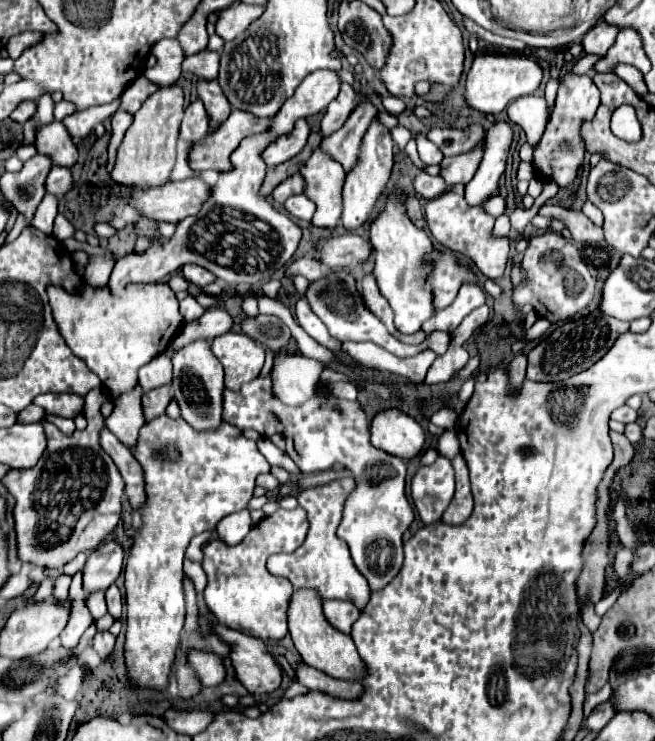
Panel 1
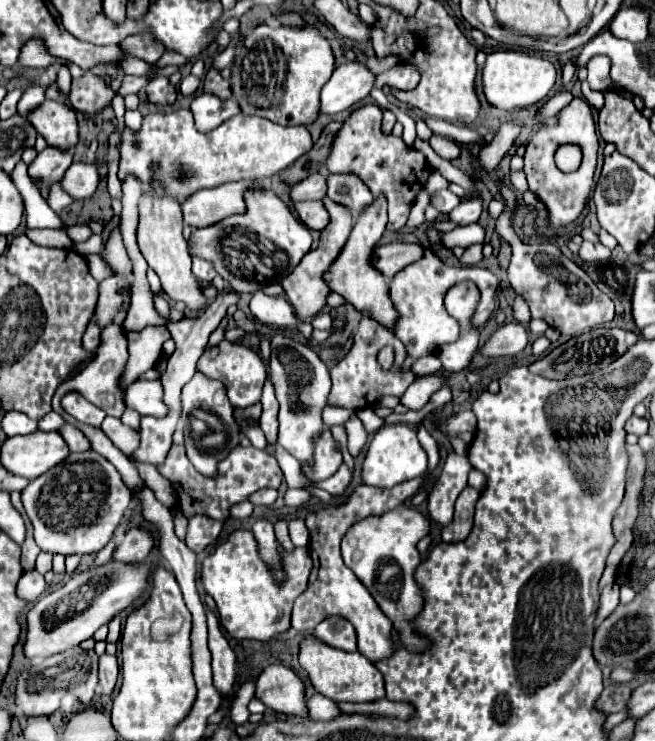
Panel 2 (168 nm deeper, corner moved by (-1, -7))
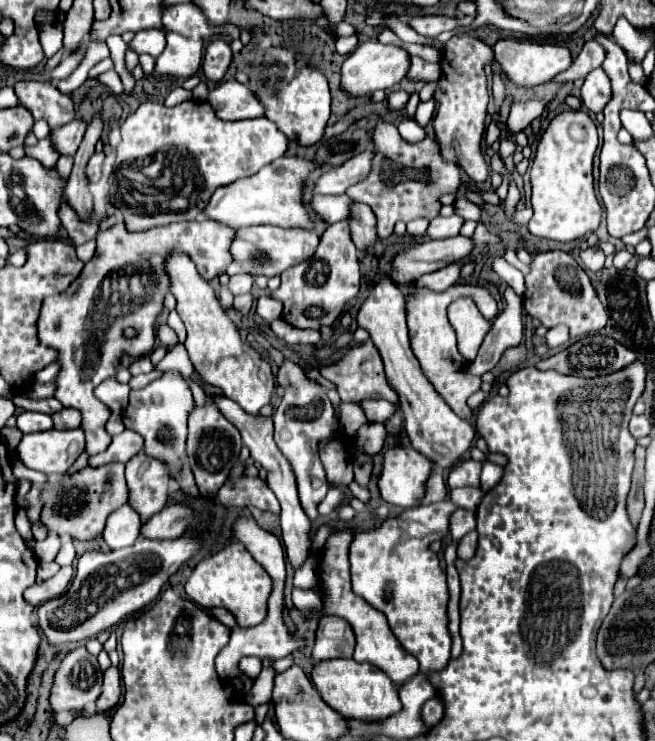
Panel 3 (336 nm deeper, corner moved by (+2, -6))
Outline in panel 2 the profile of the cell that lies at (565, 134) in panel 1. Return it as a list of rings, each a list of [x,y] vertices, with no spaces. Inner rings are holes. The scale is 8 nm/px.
[[[574,98],[566,108],[558,114],[546,118],[544,126],[538,134],[528,142],[524,154],[524,172],[528,176],[528,186],[538,194],[548,210],[548,226],[564,228],[574,224],[586,208],[588,196],[594,186],[594,170],[596,170],[596,154],[598,154],[598,132],[592,116],[592,108],[584,98]],[[562,144],[576,144],[582,148],[582,164],[576,172],[560,172],[554,162],[554,154]]]

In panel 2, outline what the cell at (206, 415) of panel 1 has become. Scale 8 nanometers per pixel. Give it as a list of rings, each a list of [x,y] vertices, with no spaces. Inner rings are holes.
[[[196,372],[192,380],[182,388],[182,418],[186,422],[186,454],[194,468],[204,476],[216,476],[218,464],[230,454],[232,448],[240,444],[240,430],[234,420],[234,408],[228,402],[224,386],[218,380],[208,380],[204,374]]]

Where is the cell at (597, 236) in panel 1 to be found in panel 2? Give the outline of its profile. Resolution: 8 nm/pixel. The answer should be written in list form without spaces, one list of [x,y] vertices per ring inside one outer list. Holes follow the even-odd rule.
[[[584,242],[580,246],[580,258],[584,262],[604,262],[610,258],[612,252],[602,244],[592,244],[592,242]]]

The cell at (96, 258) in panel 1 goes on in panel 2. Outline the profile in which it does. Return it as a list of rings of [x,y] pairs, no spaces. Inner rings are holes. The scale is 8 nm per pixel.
[[[91,321],[82,338],[82,346],[85,350],[92,352],[100,343],[100,329],[96,326],[96,322]]]

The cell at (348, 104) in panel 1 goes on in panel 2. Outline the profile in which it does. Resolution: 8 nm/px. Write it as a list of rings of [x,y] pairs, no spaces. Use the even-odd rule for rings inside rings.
[[[366,104],[352,112],[344,122],[342,130],[336,134],[332,144],[332,154],[326,162],[328,172],[354,174],[372,192],[372,196],[386,196],[388,200],[388,232],[404,228],[410,208],[414,206],[420,190],[426,186],[428,174],[432,172],[426,156],[412,146],[406,146],[402,138],[382,132],[382,110],[378,106]],[[424,178],[424,180],[422,180]]]

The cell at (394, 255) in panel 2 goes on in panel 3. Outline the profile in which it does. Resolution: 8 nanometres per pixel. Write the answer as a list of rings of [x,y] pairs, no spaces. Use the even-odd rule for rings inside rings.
[[[449,237],[449,239],[427,239],[421,245],[401,249],[391,263],[391,279],[397,285],[403,285],[419,275],[433,273],[455,261],[467,257],[473,249],[471,239],[467,237]]]

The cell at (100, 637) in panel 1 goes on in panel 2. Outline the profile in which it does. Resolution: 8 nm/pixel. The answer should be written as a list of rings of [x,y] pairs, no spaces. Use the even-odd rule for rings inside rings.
[[[100,656],[100,686],[102,686],[102,694],[110,696],[114,692],[118,680],[118,662],[116,656]]]

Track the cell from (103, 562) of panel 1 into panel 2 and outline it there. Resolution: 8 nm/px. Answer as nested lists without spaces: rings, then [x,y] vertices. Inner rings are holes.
[[[134,526],[128,530],[124,540],[118,544],[112,558],[120,562],[144,562],[154,546],[156,546],[154,534],[150,530]]]

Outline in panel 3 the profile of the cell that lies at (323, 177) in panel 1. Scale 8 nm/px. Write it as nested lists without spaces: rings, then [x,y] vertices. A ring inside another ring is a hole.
[[[339,221],[327,227],[327,231],[321,235],[319,247],[311,259],[305,263],[299,263],[291,269],[287,269],[281,275],[281,287],[277,289],[277,299],[283,303],[283,319],[295,327],[313,327],[319,329],[319,325],[333,325],[333,321],[341,315],[345,305],[355,299],[361,287],[361,271],[357,261],[357,249],[349,235],[349,223]],[[309,307],[323,309],[323,317],[317,321],[305,317],[303,313]]]

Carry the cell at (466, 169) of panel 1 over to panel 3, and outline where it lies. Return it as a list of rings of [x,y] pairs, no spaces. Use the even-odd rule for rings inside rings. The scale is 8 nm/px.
[[[519,101],[519,103],[513,103],[511,111],[509,111],[509,117],[507,117],[507,129],[505,133],[509,137],[515,137],[519,131],[527,129],[527,125],[537,119],[545,109],[545,101]]]

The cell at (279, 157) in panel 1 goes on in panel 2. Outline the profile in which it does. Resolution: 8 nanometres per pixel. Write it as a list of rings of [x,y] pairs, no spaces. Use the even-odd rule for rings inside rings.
[[[180,108],[170,114],[144,116],[138,132],[124,126],[118,146],[118,178],[124,182],[126,176],[136,176],[144,186],[158,188],[176,202],[184,202],[194,192],[216,188],[224,182],[272,178],[310,148],[312,138],[306,126],[280,126],[260,116],[240,114],[210,132],[198,132],[192,112]]]

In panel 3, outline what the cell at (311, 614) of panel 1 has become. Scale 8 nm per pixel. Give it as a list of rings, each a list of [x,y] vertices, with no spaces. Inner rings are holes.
[[[327,659],[317,661],[311,671],[313,685],[319,689],[321,697],[329,707],[333,707],[337,713],[371,721],[371,719],[385,719],[401,709],[397,691],[393,689],[393,683],[385,673],[371,665],[371,663],[357,663],[355,659]]]

